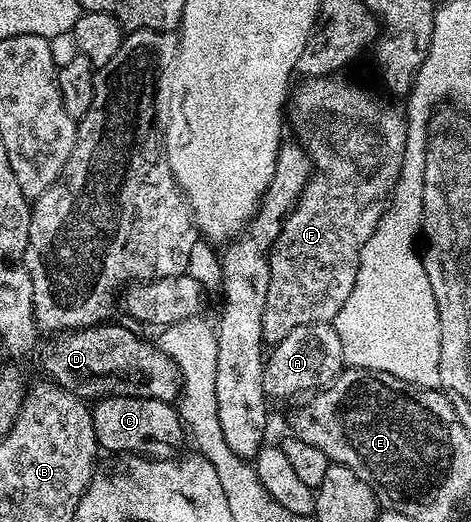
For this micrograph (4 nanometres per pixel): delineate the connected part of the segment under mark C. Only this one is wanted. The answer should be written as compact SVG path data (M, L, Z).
M103 396L92 405L94 430L99 446L110 455L141 455L151 459L170 459L184 437L184 426L173 404L147 397Z

